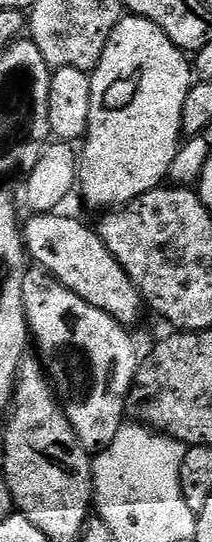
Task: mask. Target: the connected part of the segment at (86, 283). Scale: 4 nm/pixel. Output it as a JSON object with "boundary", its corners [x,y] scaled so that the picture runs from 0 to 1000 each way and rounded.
{"boundary":[[[151,395],[127,402],[132,415],[108,415],[104,437],[108,452],[127,470],[151,472],[231,502],[241,515],[259,522],[283,524],[297,531],[321,531],[349,542],[368,542],[368,550],[401,554],[425,565],[443,565],[462,572],[481,572],[500,579],[519,579],[557,596],[590,601],[618,601],[660,583],[660,568],[670,570],[670,548],[642,530],[623,526],[604,509],[566,491],[547,478],[500,461],[467,434],[448,426],[434,428],[415,421],[392,421],[368,408],[340,399],[283,399],[288,395]]]}

